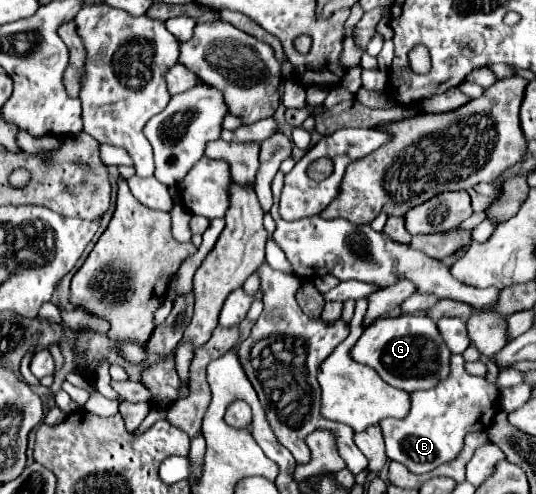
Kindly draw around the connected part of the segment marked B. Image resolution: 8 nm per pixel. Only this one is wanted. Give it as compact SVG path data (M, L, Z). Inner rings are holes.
M452 356L452 372L442 384L412 392L412 408L406 420L382 420L380 428L386 442L386 454L390 460L404 464L414 474L426 474L436 466L454 460L464 448L464 436L474 430L474 426L490 424L498 412L500 390L486 378L472 376L464 368L464 356ZM490 410L490 418L484 418L484 412Z

